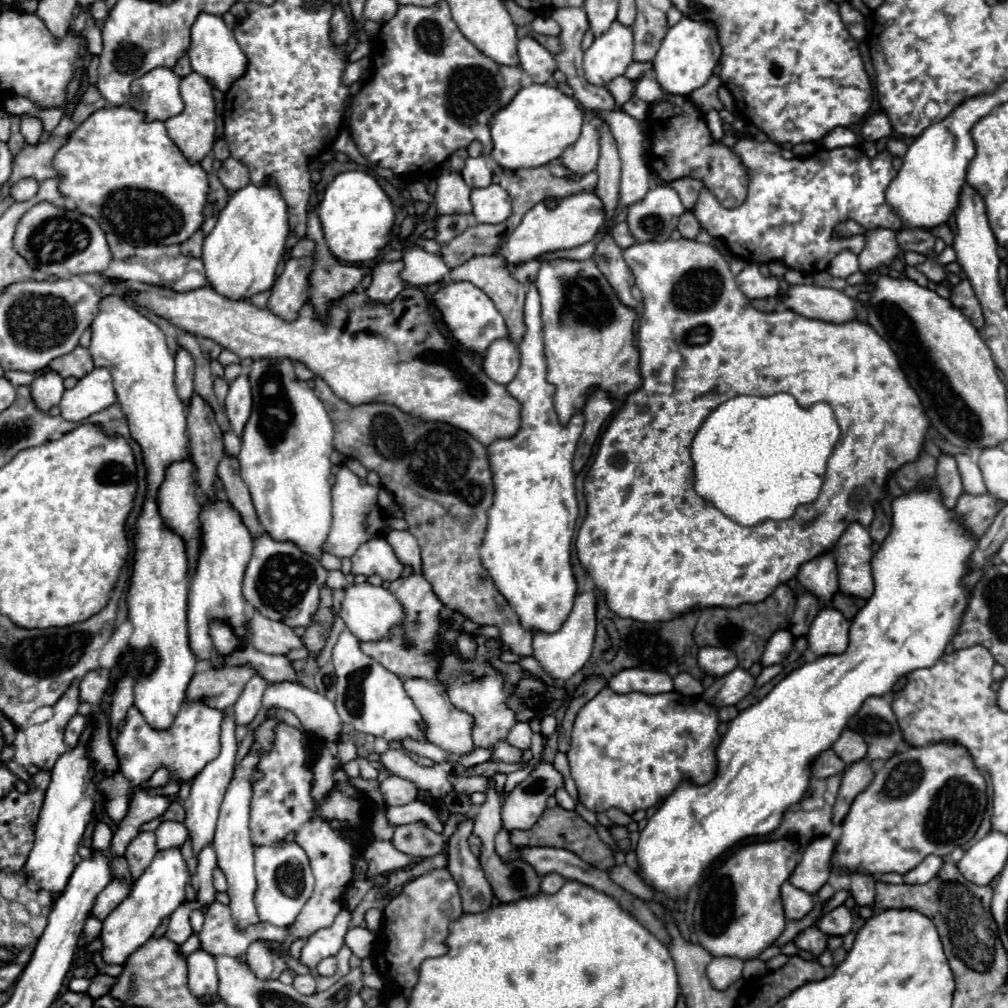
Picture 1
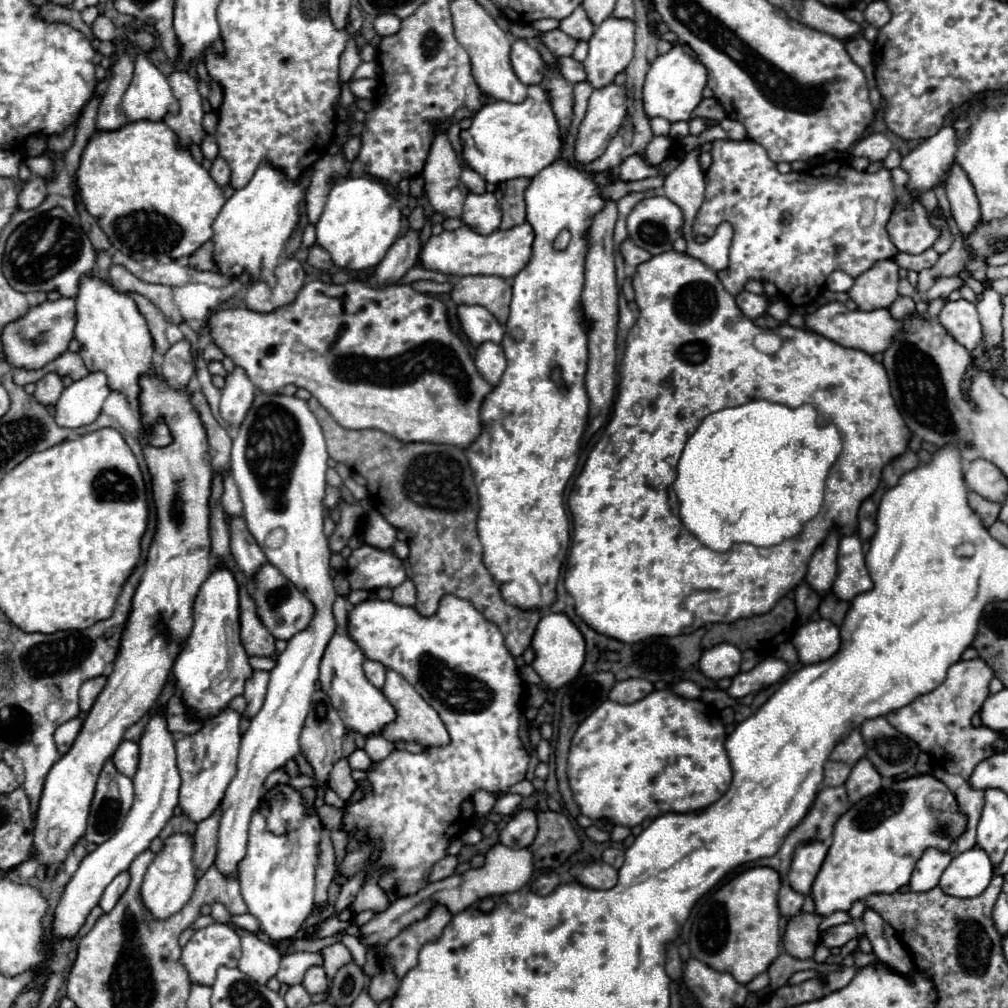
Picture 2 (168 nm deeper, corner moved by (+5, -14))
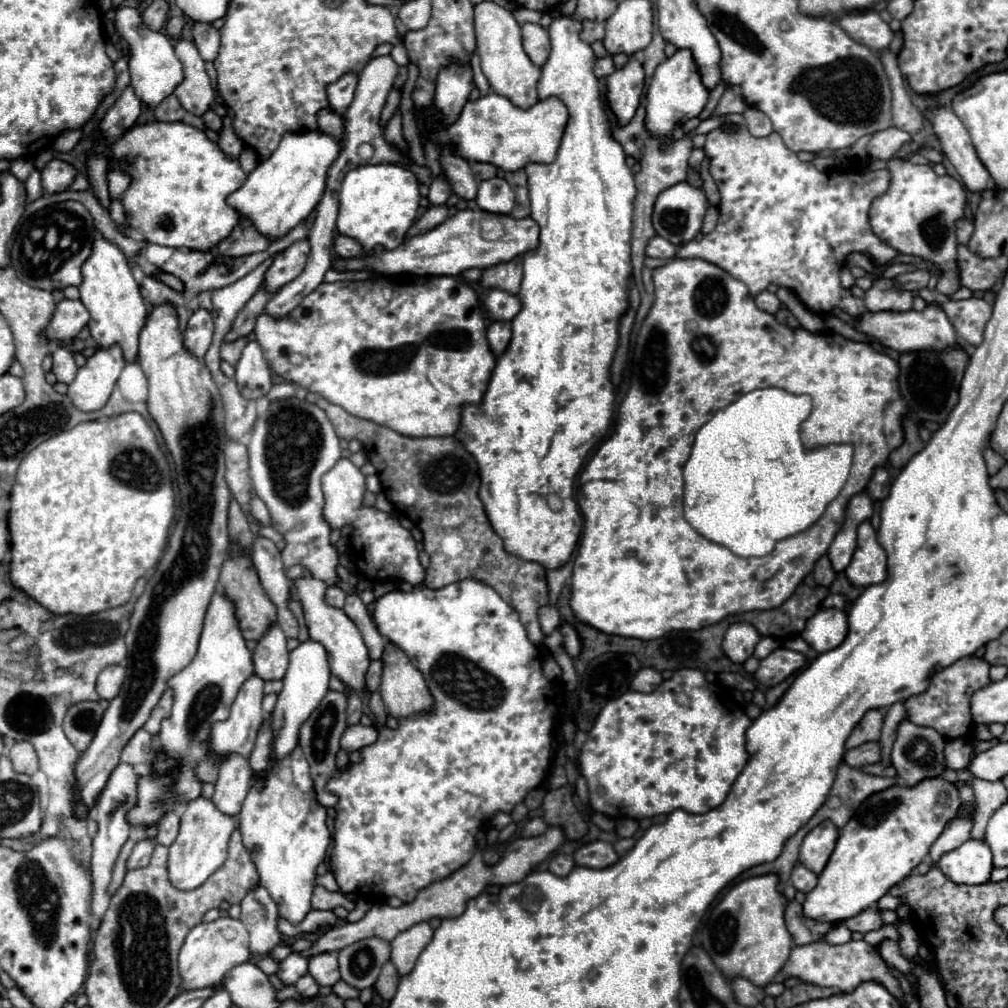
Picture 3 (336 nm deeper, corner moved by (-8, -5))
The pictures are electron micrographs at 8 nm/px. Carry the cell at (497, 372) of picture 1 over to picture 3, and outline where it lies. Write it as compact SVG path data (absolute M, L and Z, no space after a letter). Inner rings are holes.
M503 321L491 323L487 329L487 339L489 339L489 347L491 347L493 355L499 357L511 343L511 325L503 323Z

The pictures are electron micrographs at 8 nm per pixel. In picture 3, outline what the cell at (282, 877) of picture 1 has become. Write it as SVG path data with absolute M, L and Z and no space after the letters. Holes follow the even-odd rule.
M263 721L257 743L249 757L249 765L257 773L261 773L261 769L265 769L269 763L273 769L267 773L263 791L257 791L255 787L249 789L249 795L239 813L239 831L243 835L243 845L257 867L259 885L269 891L271 899L279 907L279 915L285 917L291 925L299 925L313 909L311 895L315 889L317 867L327 857L331 831L327 827L327 809L315 797L307 759L303 759L299 747L281 761L271 761L269 755L271 727L267 721Z

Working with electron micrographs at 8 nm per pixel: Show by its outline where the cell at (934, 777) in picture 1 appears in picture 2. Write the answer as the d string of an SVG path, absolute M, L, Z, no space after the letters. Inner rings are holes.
M932 774L912 776L900 782L886 782L874 796L866 796L854 804L834 826L832 846L812 884L814 914L830 916L838 910L850 910L854 902L880 892L896 892L910 882L910 874L926 848L948 850L950 842L966 830L966 816L960 812L954 794Z

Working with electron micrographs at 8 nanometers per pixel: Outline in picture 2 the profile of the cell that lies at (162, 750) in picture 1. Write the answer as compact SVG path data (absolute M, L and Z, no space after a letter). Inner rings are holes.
M124 740L118 746L118 750L114 752L112 762L120 774L132 778L136 774L136 766L138 766L138 744Z

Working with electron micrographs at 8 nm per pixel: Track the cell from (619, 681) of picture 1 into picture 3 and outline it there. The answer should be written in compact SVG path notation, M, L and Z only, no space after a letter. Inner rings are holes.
M641 669L633 681L631 681L631 689L633 691L641 691L641 693L651 693L655 687L659 687L659 683L663 681L661 673L655 669Z

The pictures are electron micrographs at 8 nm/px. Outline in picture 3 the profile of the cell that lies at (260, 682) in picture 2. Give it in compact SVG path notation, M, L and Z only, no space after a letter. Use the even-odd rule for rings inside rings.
M275 623L275 627L271 627L271 631L267 631L267 635L257 643L257 649L253 651L253 663L255 663L255 673L263 681L283 679L289 655L285 641L287 637Z

